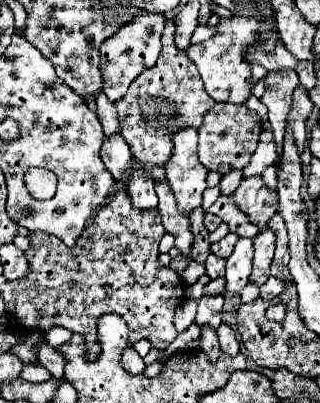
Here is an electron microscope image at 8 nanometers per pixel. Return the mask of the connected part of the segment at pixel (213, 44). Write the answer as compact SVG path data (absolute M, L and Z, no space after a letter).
M233 16L229 20L221 20L217 24L217 34L209 38L203 44L191 46L187 50L187 56L193 60L197 66L201 80L207 88L207 94L215 102L233 102L233 104L243 104L251 94L253 94L253 82L251 82L251 64L245 60L247 48L257 44L263 36L275 36L277 30L265 28L267 24L261 18L251 18L251 16Z

